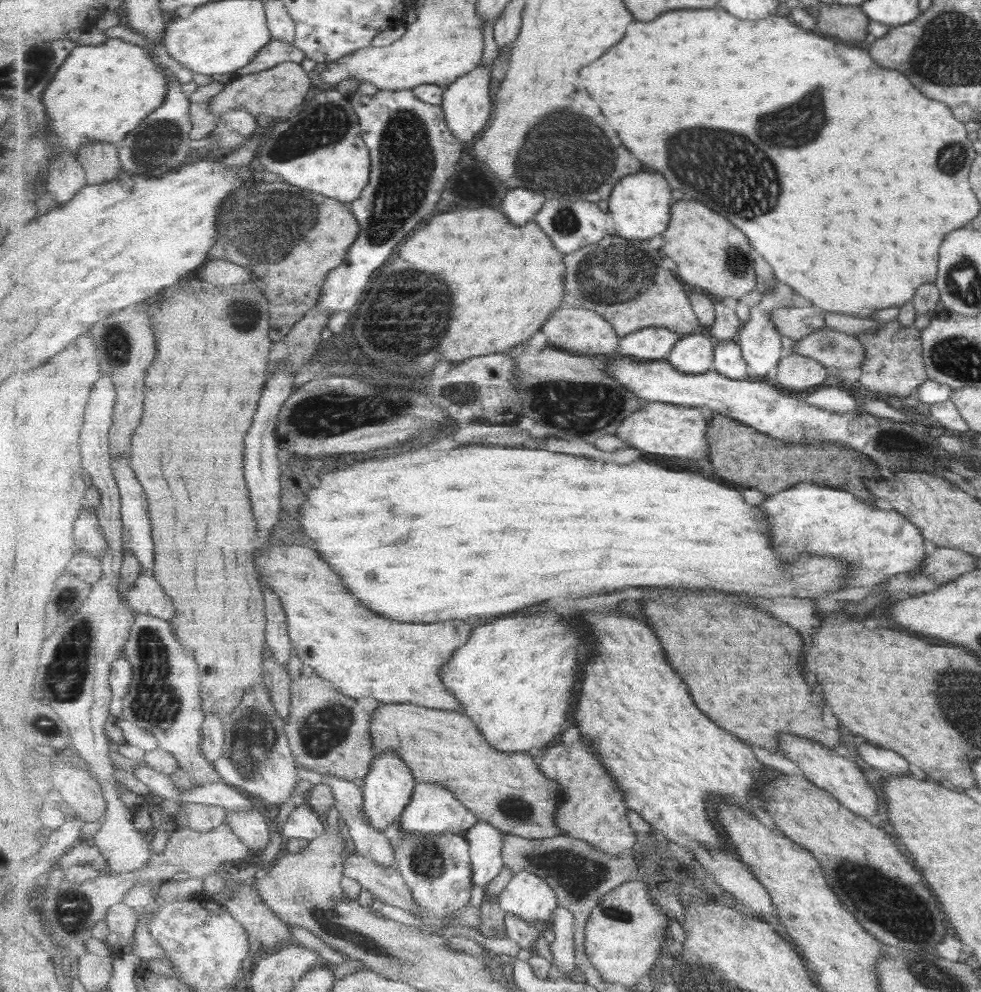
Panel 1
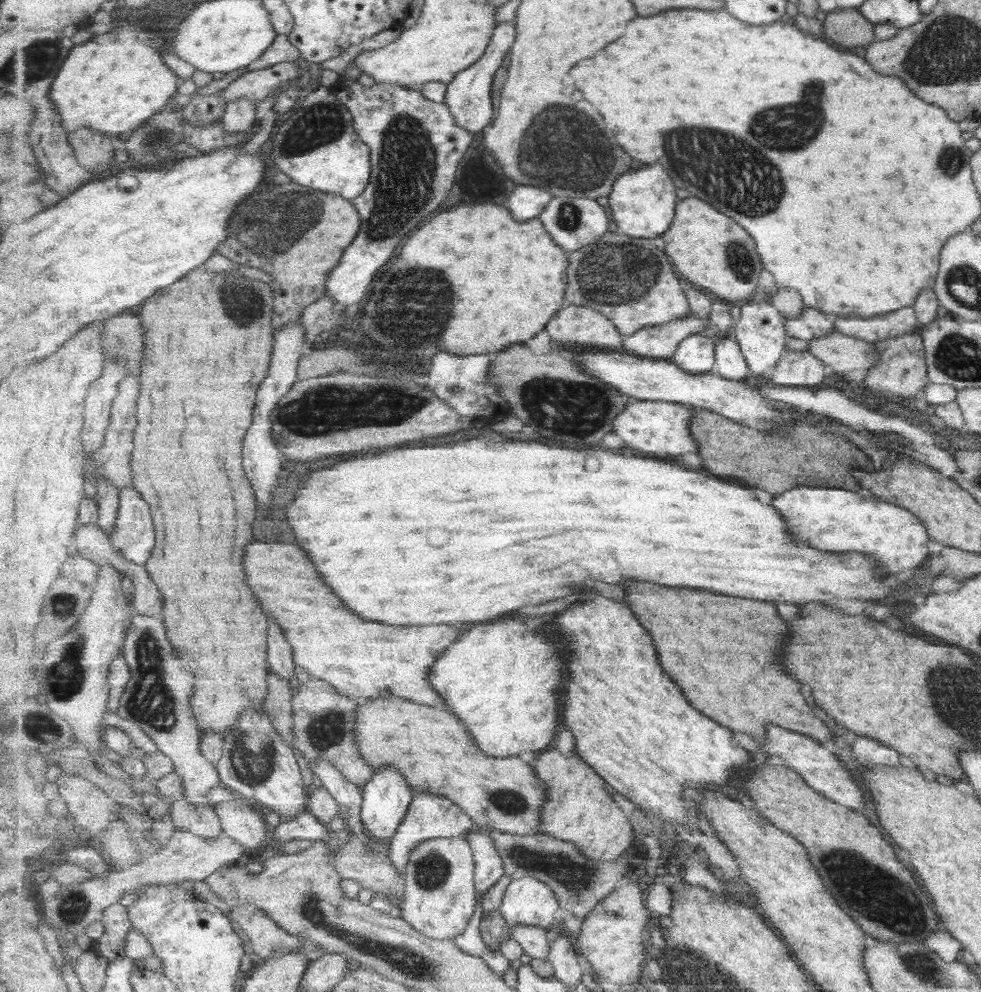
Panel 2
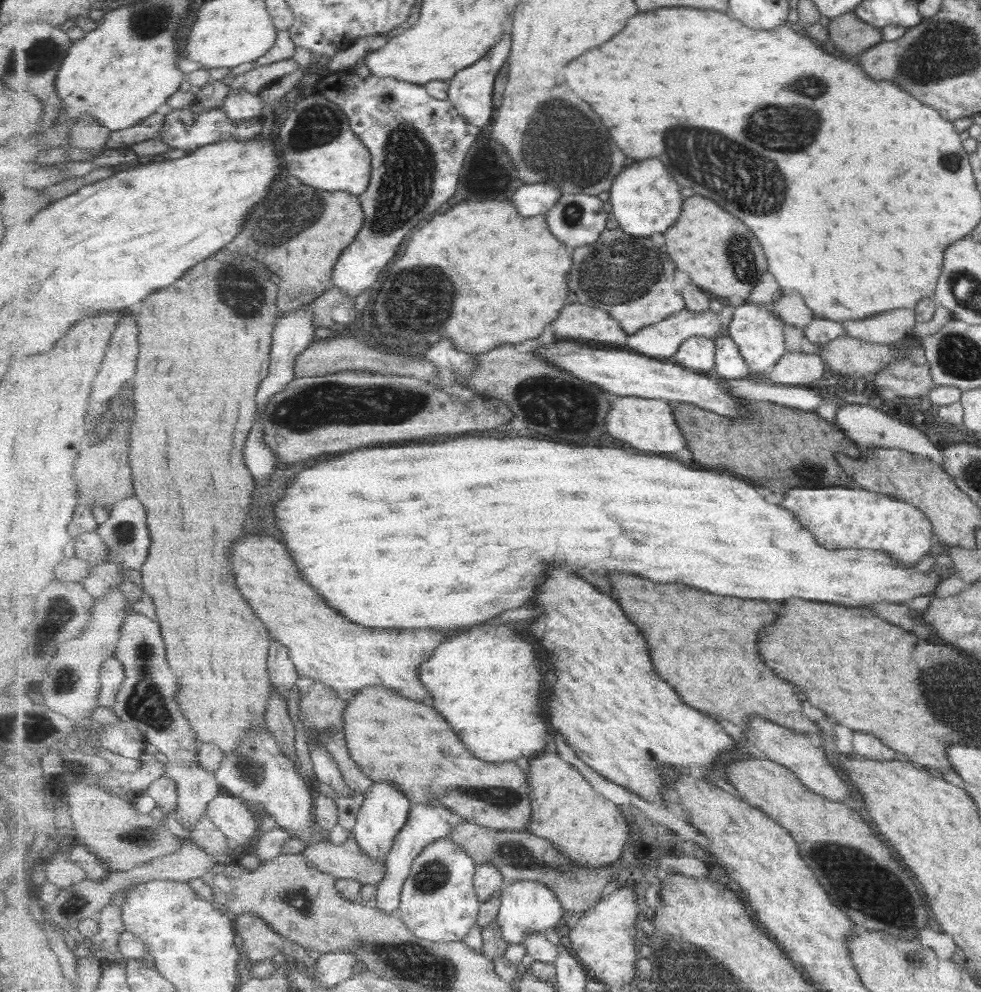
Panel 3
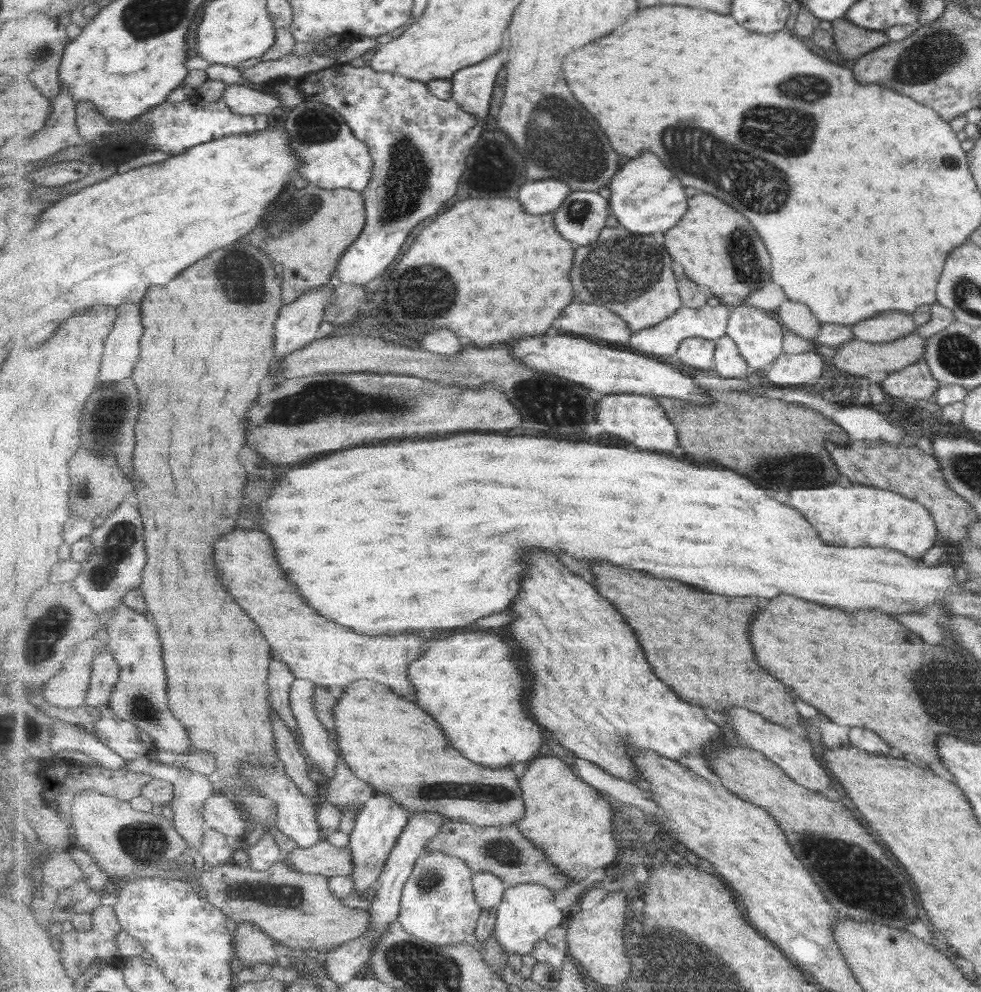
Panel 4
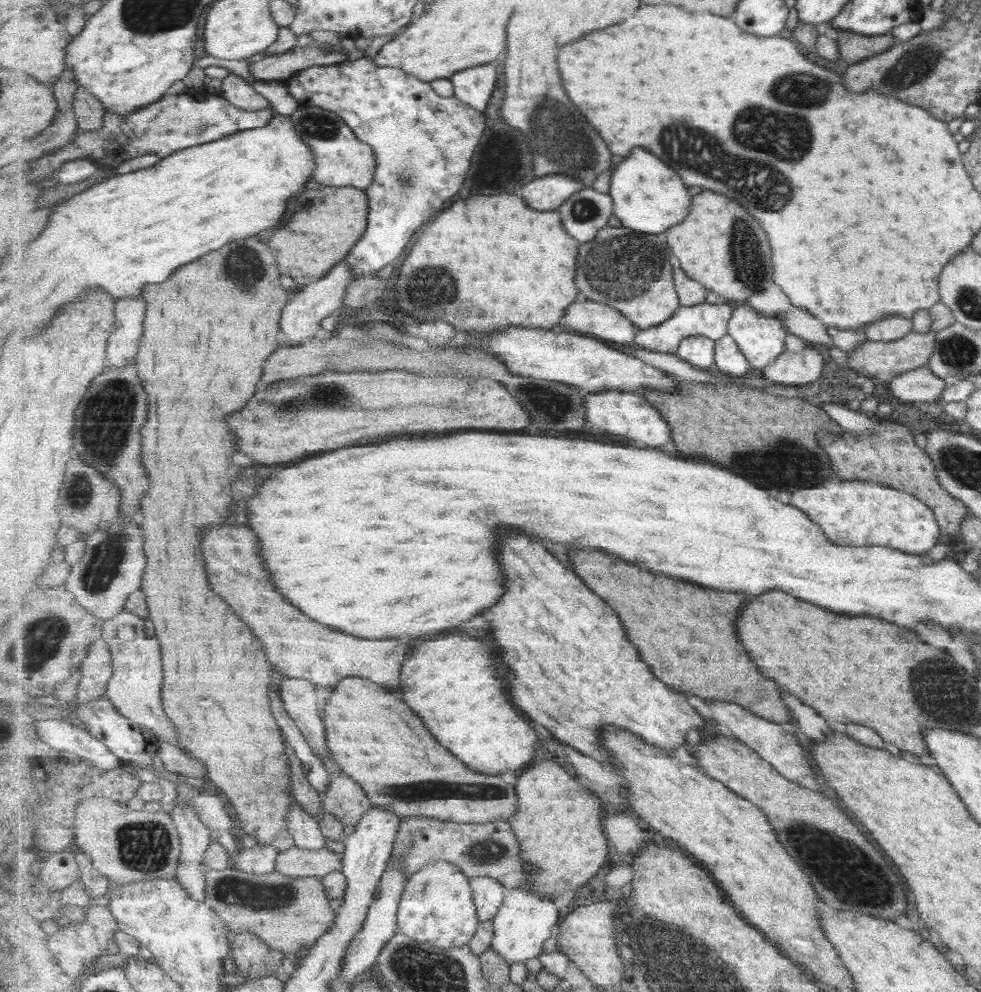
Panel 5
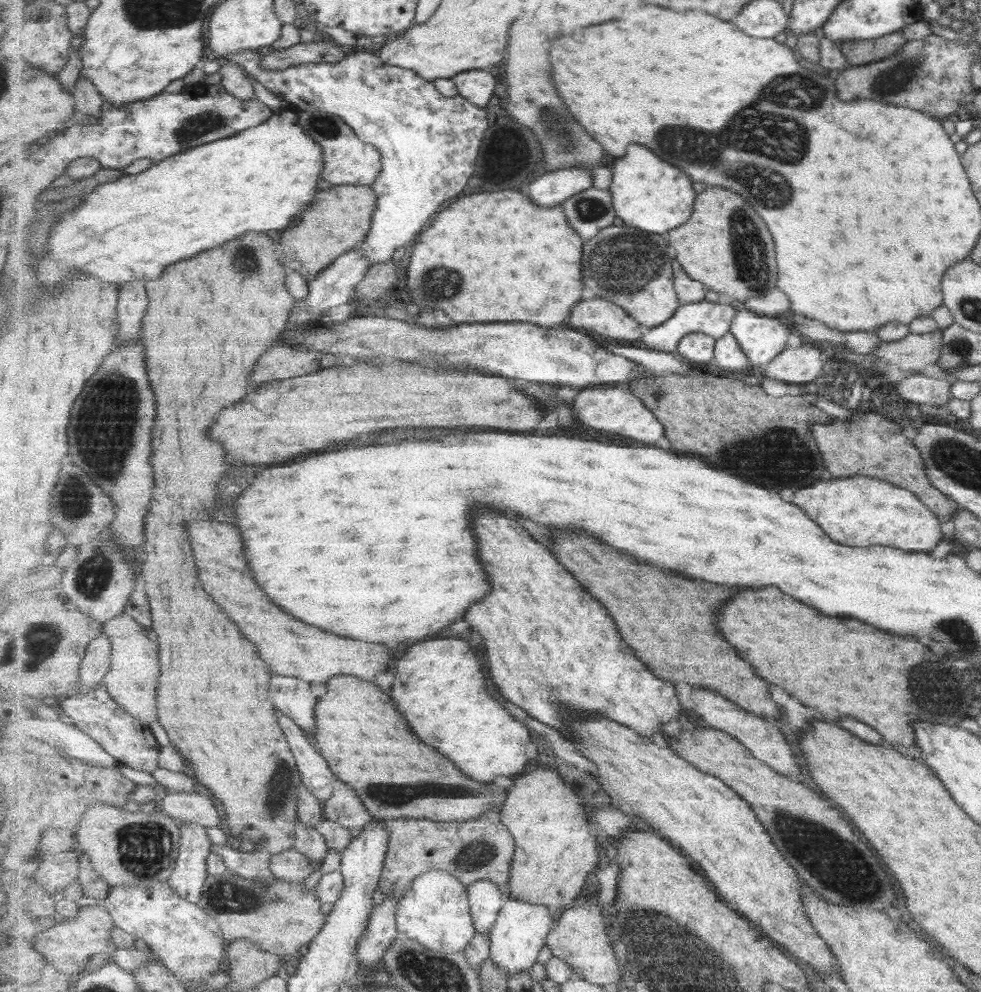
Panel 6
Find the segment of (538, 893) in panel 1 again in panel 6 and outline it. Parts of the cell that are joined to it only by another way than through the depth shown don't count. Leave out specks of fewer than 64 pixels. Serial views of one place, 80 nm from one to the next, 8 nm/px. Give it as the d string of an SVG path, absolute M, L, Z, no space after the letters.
M507 897L495 926L490 930L490 960L504 968L510 976L531 970L546 946L548 934L555 928L556 922L551 916L553 910L544 904L531 904Z

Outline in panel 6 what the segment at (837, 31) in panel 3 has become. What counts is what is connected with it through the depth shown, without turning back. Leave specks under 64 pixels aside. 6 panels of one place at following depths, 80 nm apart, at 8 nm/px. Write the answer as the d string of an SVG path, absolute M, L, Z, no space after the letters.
M899 31L871 40L841 40L837 42L845 66L859 66L883 60L895 54L907 42Z

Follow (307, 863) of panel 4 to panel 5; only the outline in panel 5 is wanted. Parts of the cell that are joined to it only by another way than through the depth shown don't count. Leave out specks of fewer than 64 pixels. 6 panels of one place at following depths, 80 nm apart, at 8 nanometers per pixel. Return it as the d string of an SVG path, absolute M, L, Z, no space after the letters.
M295 846L278 854L276 870L293 878L322 877L331 871L342 872L342 858L343 853L337 855L325 846L319 850L305 850Z

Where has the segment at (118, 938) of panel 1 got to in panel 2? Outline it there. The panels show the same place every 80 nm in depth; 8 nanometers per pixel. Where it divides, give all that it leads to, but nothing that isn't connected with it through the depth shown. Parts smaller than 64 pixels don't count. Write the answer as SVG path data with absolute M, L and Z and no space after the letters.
M120 903L112 904L105 909L101 922L104 933L99 939L93 940L92 949L111 961L125 957L128 932L133 930L128 907Z

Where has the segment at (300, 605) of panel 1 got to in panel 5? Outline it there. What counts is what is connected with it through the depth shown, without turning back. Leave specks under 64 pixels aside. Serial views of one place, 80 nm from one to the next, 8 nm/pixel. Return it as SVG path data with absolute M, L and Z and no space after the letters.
M217 526L208 528L203 536L202 551L205 556L205 568L209 568L209 582L233 608L237 608L237 614L261 636L264 648L269 648L267 655L275 670L290 677L304 678L310 680L315 686L324 688L319 692L319 698L324 700L329 698L334 688L348 676L361 677L372 680L376 684L391 686L399 690L401 688L400 678L403 672L404 662L408 660L414 650L409 648L409 643L399 638L389 638L383 640L363 640L357 636L349 636L343 632L335 632L329 626L323 626L309 616L305 616L299 608L289 604L273 586L269 572L263 566L263 560L259 558L259 538L252 528L247 526Z

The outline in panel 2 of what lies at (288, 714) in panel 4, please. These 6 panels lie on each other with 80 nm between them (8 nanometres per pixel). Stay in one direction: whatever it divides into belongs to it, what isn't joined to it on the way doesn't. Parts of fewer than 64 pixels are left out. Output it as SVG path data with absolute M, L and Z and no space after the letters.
M274 620L269 623L268 664L272 672L285 680L291 680L297 671L292 644L284 635L284 628Z

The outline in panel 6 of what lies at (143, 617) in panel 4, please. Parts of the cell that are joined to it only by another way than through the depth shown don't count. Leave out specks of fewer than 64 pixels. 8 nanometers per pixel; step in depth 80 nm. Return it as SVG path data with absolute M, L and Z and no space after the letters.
M123 613L104 623L104 633L112 642L112 667L104 678L107 692L129 712L135 720L144 726L159 722L159 703L157 703L157 686L159 686L159 646L155 636L141 626L132 616Z

